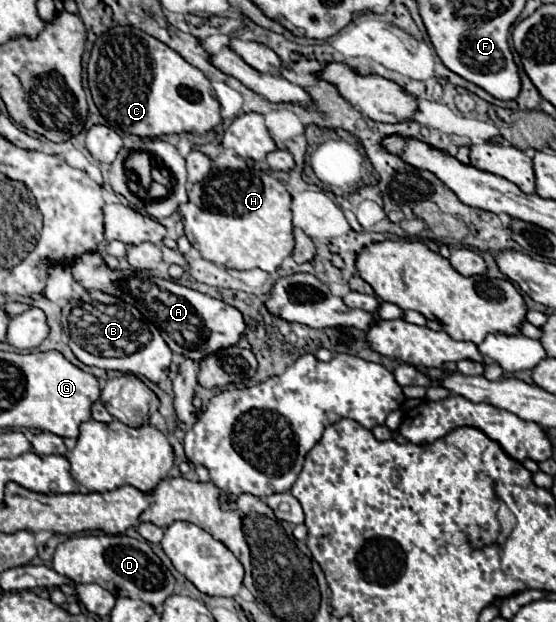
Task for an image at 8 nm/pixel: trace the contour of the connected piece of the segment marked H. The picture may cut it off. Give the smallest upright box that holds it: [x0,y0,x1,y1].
[180,168,294,272]

